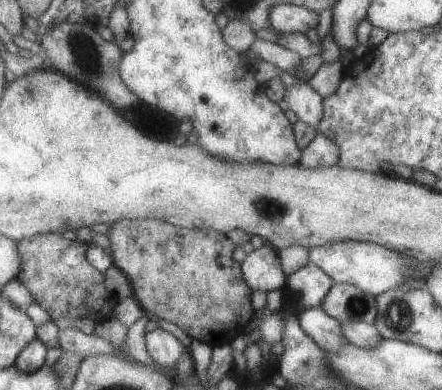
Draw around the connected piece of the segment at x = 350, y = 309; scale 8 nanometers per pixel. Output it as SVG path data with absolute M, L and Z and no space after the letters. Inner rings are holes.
M333 283L320 307L334 319L374 324L377 298L368 295L357 285Z

